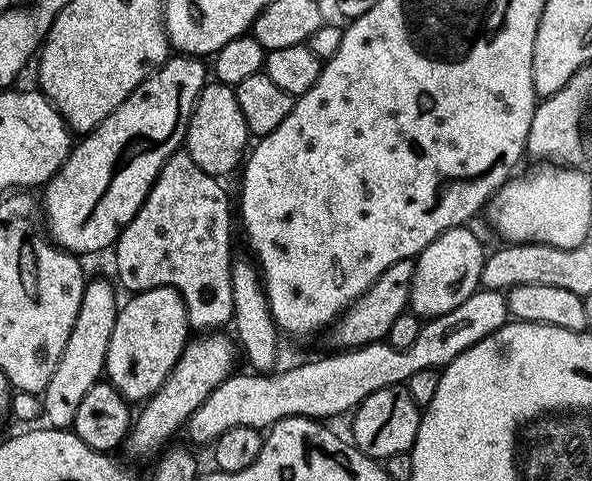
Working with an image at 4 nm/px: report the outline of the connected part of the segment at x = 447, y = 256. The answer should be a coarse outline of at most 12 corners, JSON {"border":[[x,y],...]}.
{"border":[[465,225],[418,253],[409,309],[429,320],[479,289],[484,249]]}

